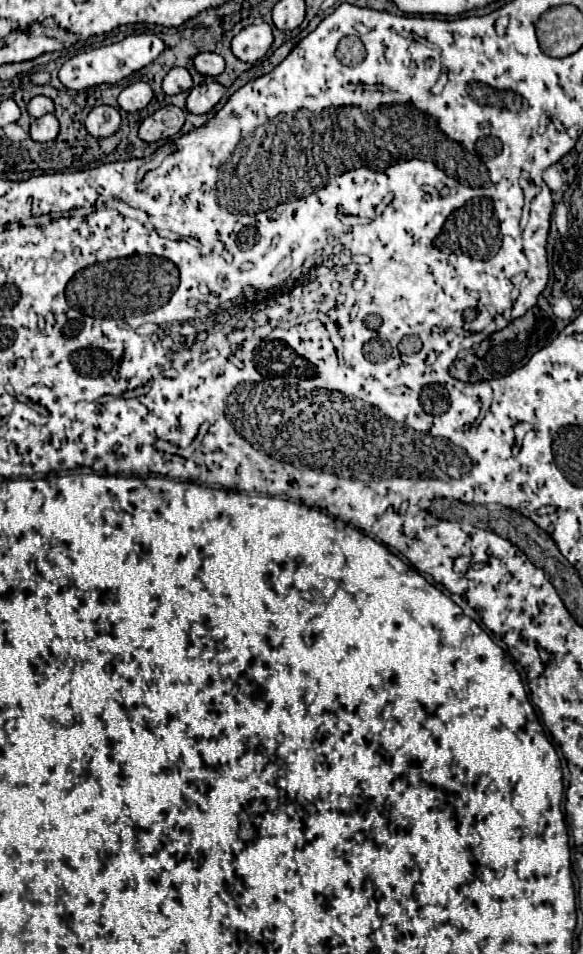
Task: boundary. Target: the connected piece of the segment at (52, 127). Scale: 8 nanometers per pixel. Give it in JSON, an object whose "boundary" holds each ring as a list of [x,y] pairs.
{"boundary":[[[43,115],[35,121],[31,121],[31,139],[45,143],[45,141],[53,141],[59,135],[59,121],[55,115]]]}

